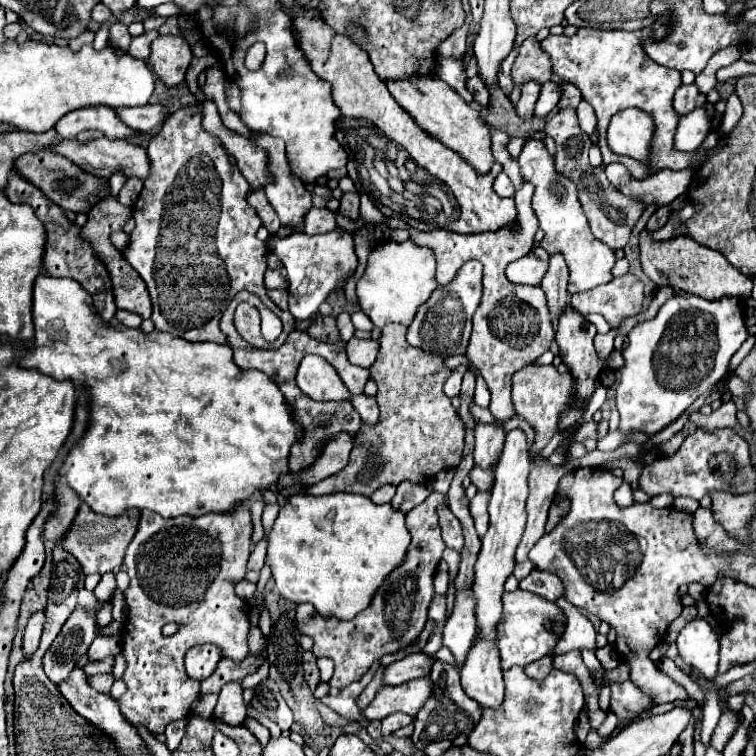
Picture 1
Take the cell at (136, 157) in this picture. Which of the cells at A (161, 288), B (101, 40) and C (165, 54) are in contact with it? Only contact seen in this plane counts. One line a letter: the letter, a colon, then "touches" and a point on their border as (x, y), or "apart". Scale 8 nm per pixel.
A: touches (149, 163)
B: apart
C: apart

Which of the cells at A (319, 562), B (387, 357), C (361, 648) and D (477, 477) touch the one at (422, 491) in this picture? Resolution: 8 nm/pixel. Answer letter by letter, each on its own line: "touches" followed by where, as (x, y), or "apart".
A: touches (396, 509)
B: touches (413, 482)
C: touches (420, 502)
D: apart

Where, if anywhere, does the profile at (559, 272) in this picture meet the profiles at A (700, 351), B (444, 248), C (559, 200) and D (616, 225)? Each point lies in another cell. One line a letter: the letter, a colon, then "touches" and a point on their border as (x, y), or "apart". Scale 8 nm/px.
A: apart
B: touches (547, 305)
C: touches (567, 268)
D: apart

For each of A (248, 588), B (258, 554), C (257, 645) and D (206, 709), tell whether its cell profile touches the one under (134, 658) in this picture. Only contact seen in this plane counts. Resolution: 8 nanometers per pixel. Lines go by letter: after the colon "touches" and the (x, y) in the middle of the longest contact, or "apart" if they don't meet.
A: touches (237, 594)
B: touches (247, 560)
C: touches (248, 639)
D: touches (193, 703)

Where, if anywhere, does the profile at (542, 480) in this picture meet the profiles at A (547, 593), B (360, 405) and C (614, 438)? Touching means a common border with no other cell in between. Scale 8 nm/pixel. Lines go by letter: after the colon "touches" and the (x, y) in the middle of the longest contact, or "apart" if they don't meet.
A: touches (528, 574)
B: apart
C: touches (609, 451)

